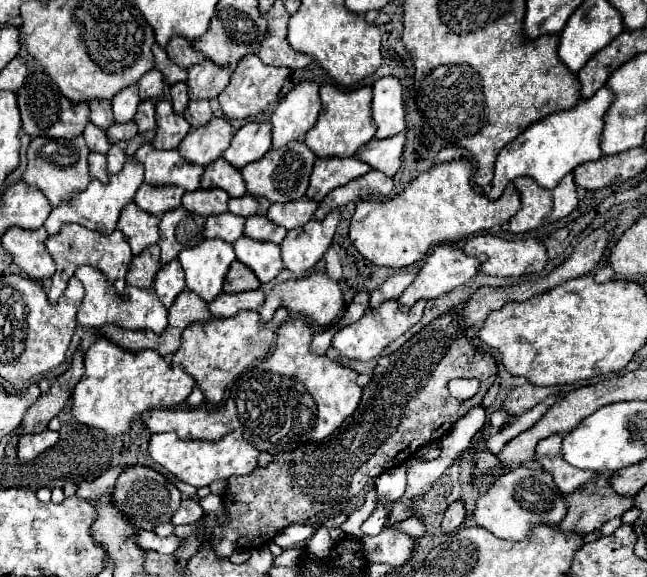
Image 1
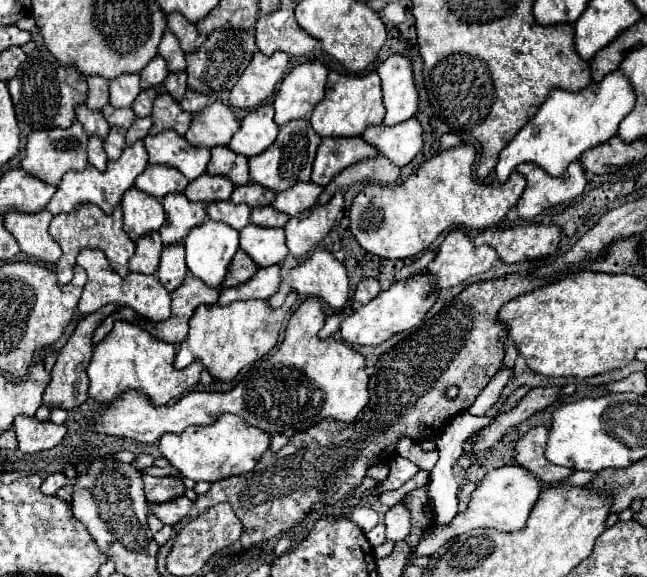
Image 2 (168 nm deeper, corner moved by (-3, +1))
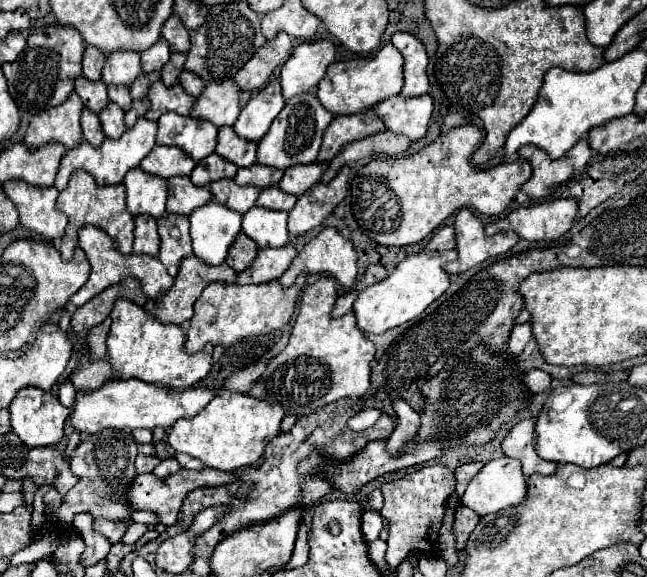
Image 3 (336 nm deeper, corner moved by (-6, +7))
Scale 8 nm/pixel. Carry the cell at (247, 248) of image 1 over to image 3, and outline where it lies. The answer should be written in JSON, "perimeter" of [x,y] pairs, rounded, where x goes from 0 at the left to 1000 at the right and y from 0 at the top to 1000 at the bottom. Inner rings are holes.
{"perimeter":[[[393,355],[374,380],[374,400],[396,418],[399,428],[436,428],[448,418],[442,397],[442,366],[411,366],[411,359]]]}

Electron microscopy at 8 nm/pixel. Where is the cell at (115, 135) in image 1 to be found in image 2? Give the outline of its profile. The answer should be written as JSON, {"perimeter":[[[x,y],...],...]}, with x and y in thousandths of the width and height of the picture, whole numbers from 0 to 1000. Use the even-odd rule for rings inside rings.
{"perimeter":[[[165,182],[165,185],[159,189],[159,203],[165,206],[165,213],[168,213],[172,220],[199,224],[202,213],[206,213],[206,206],[209,206],[209,196],[206,196],[206,189],[178,189],[178,185]]]}

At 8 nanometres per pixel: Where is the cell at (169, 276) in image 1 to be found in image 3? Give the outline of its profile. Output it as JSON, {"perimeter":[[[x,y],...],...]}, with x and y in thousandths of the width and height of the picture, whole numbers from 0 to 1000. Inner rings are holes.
{"perimeter":[[[260,366],[241,380],[247,404],[247,438],[244,449],[253,456],[260,473],[272,480],[278,452],[297,438],[291,376],[287,373],[263,373]]]}

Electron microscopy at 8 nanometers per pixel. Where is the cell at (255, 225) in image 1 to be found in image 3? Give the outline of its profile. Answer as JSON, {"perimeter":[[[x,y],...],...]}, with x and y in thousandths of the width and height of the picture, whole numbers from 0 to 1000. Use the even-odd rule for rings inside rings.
{"perimeter":[[[411,324],[411,331],[405,331],[399,341],[399,355],[427,362],[427,366],[448,366],[454,359],[457,345],[461,345],[457,338],[439,338],[439,331],[433,324]]]}

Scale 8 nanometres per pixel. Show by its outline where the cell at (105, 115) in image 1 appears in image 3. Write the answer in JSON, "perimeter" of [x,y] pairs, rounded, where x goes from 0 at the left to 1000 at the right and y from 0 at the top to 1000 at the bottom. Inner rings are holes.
{"perimeter":[[[133,78],[130,99],[127,99],[127,120],[130,120],[130,130],[139,140],[151,140],[155,137],[158,116],[161,116],[161,102],[164,102],[164,95],[158,88],[151,88],[148,81]]]}

